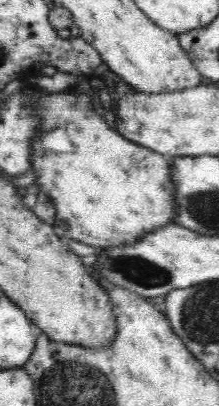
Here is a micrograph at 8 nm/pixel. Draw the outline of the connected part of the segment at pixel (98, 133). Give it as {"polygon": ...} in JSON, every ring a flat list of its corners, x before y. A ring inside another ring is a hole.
{"polygon":[[75,86,72,88,61,90,56,94,49,95,47,97,47,101,45,101,45,111,44,111,44,119,43,126,40,127,40,130,36,131,36,137,32,139,32,167,33,173,36,175,35,182,40,189,40,193,45,193,52,199,52,202,55,203,56,206,56,219,55,224,52,226,55,229,55,233,59,235,59,237,65,237,63,239,63,243,70,239,75,239,75,241,80,241,81,243,86,243,87,245,92,245,97,248,106,248,113,246,122,246,125,244,130,244,135,240,138,240,141,236,144,236,146,233,157,229,158,227,163,227,163,225,167,225,167,223,173,223,173,217,175,217,175,202,174,202,174,191,172,184,172,179,169,180,170,173,170,165,171,157,167,157,165,155,161,155,161,153,157,153,152,149,149,149,147,146,143,147,135,143,133,140,127,139,125,136,117,133,116,130,113,130,109,125,105,122,104,117,99,115,97,111,93,108,93,103,91,102,91,94,77,94,75,92],[57,129,65,129,65,133,67,133,70,138,73,147,75,147,74,153,53,153,53,151,44,151,40,148,40,140,47,134,53,133,53,131,57,131]]}

